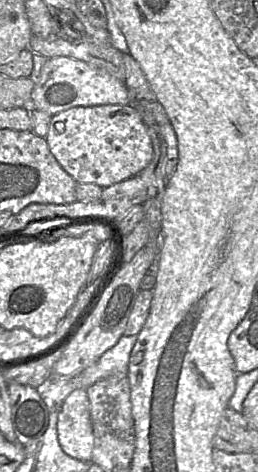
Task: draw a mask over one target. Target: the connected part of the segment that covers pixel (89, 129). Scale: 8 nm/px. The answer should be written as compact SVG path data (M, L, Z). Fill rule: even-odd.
M129 105L74 107L54 114L45 137L60 166L77 182L107 188L138 175L152 160L153 145L140 114Z

